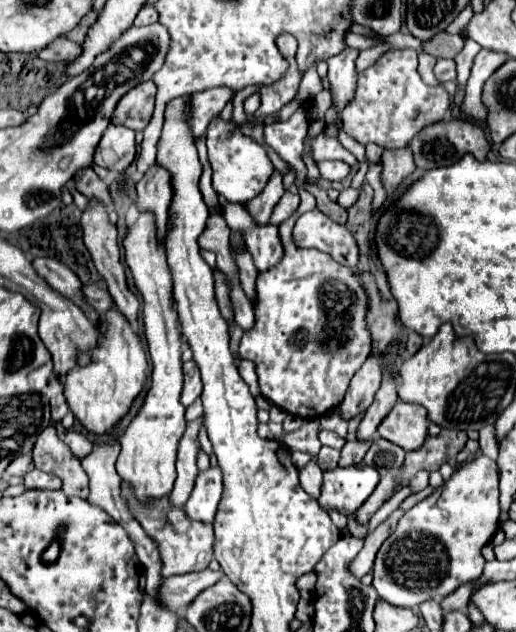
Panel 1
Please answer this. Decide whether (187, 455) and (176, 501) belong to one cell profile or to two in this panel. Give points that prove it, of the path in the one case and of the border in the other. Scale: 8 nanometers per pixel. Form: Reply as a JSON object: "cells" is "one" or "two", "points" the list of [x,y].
{"cells":"one","points":[[190,476]]}

